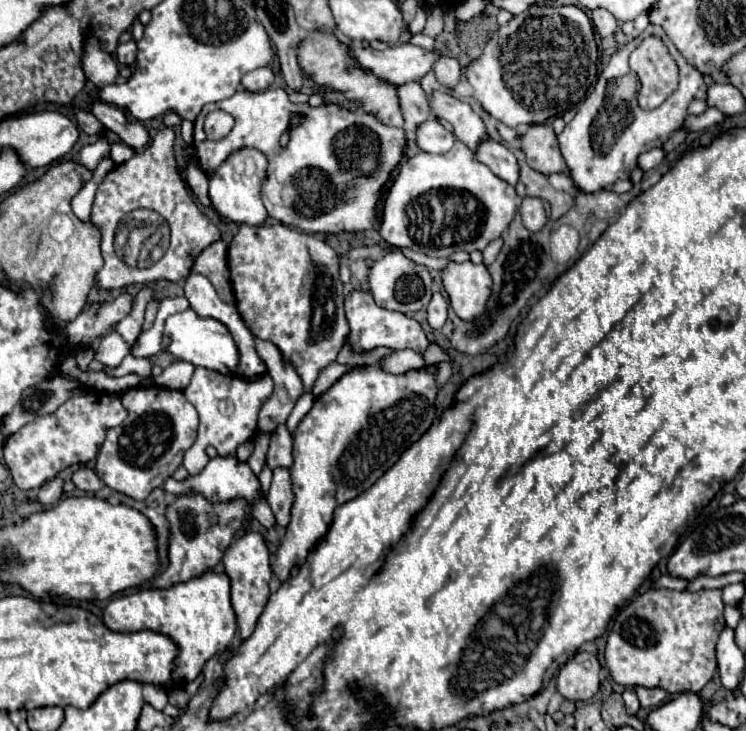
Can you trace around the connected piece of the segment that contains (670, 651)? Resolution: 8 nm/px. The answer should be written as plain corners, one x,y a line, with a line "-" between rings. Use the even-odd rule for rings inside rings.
651,589
623,607
615,621
613,629
607,637
605,647
605,665
615,683
625,687
647,687
647,689
663,689
669,695
693,691
699,693
705,683
709,683
717,671
715,645
719,641
719,633
725,629
723,619
725,603
721,599
721,589
701,589
701,591
669,591
669,589

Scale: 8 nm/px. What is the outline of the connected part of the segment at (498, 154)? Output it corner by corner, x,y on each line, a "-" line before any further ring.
483,139
479,141
477,149
473,149
475,159
483,165
487,165
497,177
501,177
503,181
507,181
509,185
515,185
519,179
519,165
515,155
501,143
491,141
491,139

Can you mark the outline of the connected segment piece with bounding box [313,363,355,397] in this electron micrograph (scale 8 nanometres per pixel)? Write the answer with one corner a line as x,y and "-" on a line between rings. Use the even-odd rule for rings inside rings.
331,363
329,367
325,367
313,387
313,395
319,397
319,393
325,393
331,385
335,385
335,381
339,381
339,377
343,377
343,373
349,373
351,369
355,369
355,365
339,365
339,363

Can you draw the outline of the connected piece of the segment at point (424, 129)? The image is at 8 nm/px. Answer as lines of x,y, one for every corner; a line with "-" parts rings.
435,117
417,127
417,147
427,153
447,153
455,143
455,135
449,133

